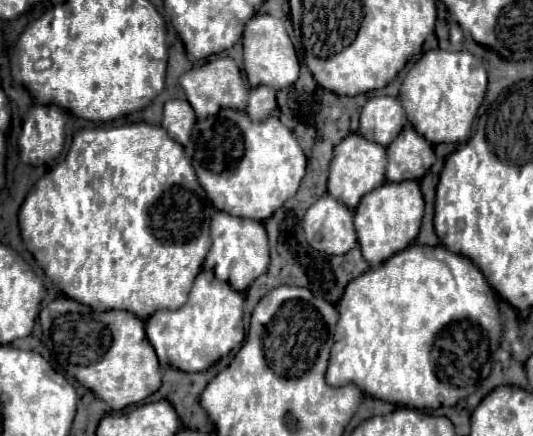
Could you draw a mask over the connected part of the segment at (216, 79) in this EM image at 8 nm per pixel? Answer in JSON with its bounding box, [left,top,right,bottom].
[179,56,249,118]

